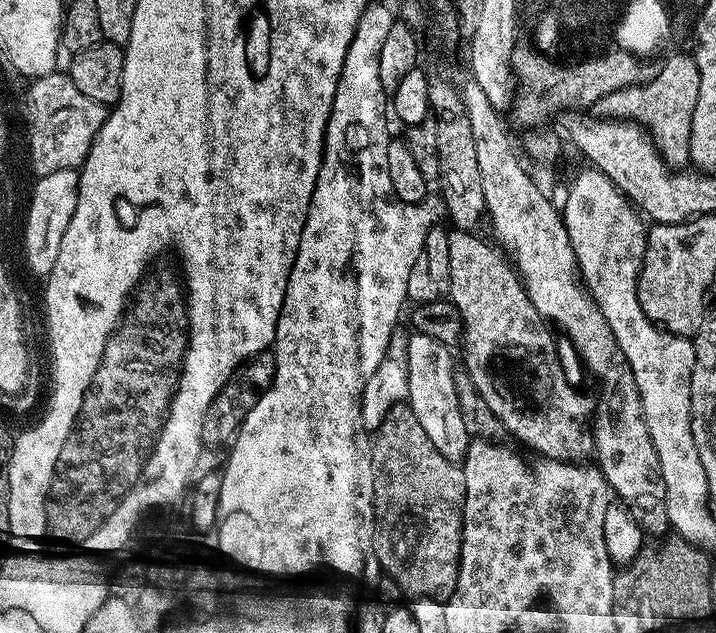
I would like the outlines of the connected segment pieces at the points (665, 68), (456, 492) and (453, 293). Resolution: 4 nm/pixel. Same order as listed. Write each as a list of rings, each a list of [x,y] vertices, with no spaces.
[[[695,55],[672,56],[663,61],[662,72],[654,82],[634,85],[598,98],[591,111],[601,118],[630,120],[648,131],[665,162],[680,170],[690,161],[690,132],[694,122],[694,106],[698,106],[698,66]]]
[[[407,403],[396,404],[384,421],[375,425],[371,442],[372,498],[376,506],[374,560],[376,556],[384,567],[383,575],[402,586],[405,597],[425,596],[447,602],[460,573],[466,494],[463,467],[438,454]]]
[[[448,233],[450,278],[446,292],[460,315],[463,371],[486,398],[486,406],[494,410],[505,433],[513,432],[545,460],[587,461],[594,452],[590,404],[588,408],[583,394],[568,381],[556,353],[553,329],[534,310],[509,257],[495,243],[487,244],[476,235],[480,234]]]

